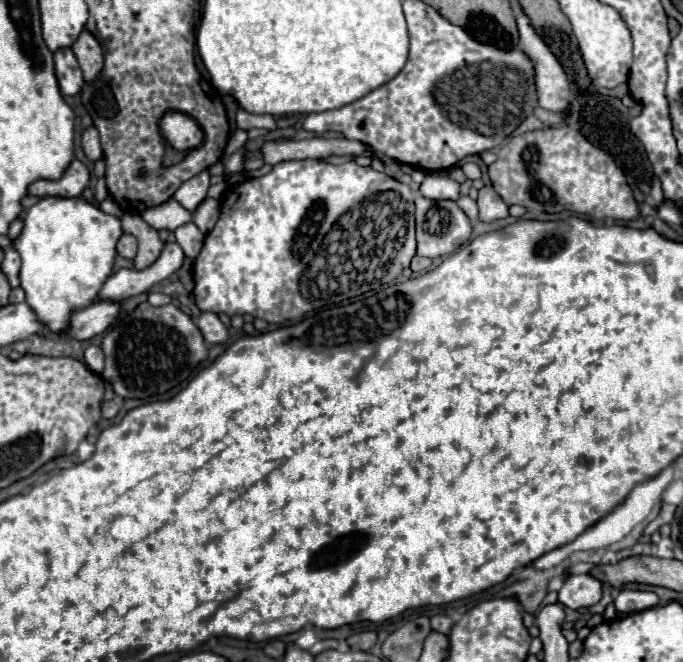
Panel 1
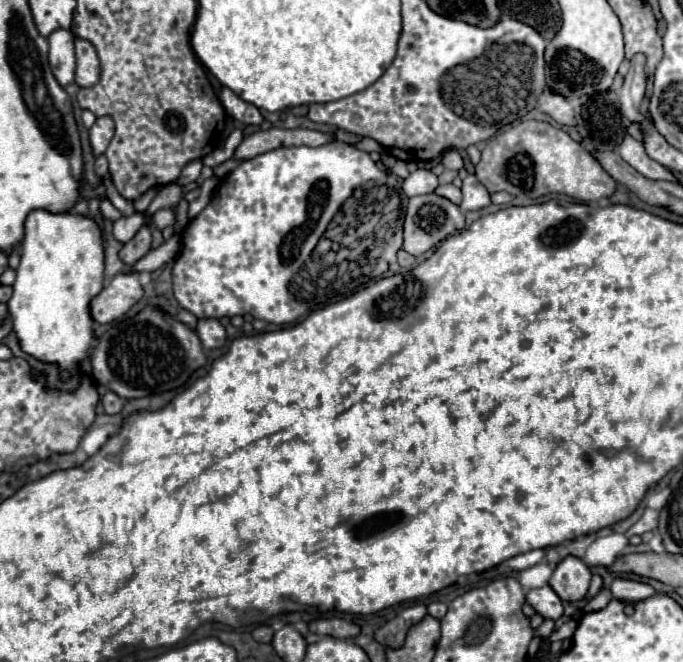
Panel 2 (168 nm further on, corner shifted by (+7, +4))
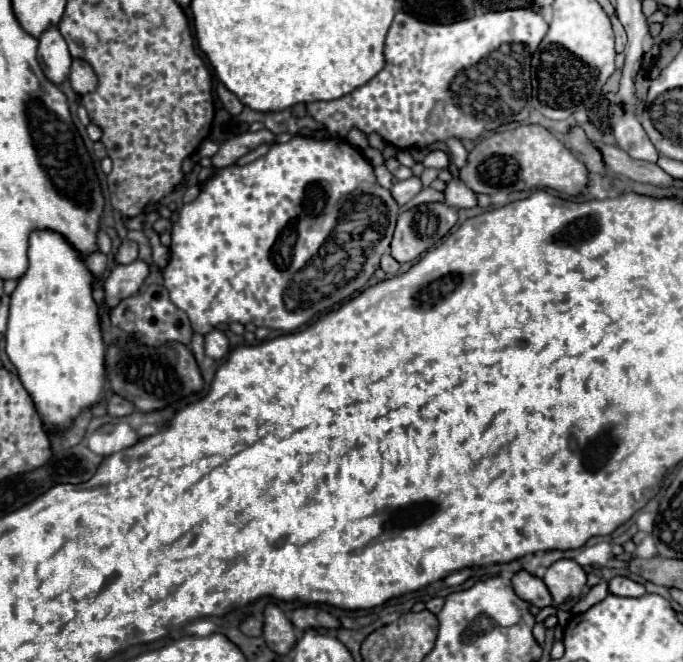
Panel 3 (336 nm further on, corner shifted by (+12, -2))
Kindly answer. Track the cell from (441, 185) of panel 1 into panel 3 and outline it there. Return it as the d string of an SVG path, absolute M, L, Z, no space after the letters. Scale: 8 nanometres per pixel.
M410 177L406 181L396 181L392 185L392 197L398 201L398 205L406 205L414 195L422 191L422 181L418 177Z

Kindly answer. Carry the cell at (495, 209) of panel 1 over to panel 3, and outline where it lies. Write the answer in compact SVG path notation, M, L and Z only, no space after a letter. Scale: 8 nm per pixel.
M452 179L448 183L444 197L446 197L446 205L450 205L454 209L472 209L478 205L476 193L472 189L468 189L460 179Z

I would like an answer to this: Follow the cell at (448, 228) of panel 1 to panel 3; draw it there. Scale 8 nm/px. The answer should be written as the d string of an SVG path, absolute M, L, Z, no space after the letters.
M426 203L426 205L416 205L404 213L400 213L398 223L396 223L396 231L394 231L394 239L390 245L390 255L398 261L398 263L408 263L414 261L416 257L420 257L426 249L430 249L432 245L436 245L458 221L458 213L454 207L448 207L446 203Z

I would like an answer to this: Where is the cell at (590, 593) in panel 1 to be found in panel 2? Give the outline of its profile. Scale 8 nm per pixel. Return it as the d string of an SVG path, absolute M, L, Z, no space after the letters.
M565 557L553 569L549 585L563 601L579 601L587 595L591 583L591 571L579 557Z

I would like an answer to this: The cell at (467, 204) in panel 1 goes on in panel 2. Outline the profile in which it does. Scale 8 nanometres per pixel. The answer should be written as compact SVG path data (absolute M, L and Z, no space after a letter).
M439 185L435 191L433 191L435 195L441 195L441 197L447 197L449 201L453 201L455 205L459 205L461 203L461 191L455 187L455 185Z

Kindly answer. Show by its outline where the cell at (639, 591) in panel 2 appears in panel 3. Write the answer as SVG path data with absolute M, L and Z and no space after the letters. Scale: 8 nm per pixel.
M614 577L610 583L608 583L608 589L612 595L618 595L618 597L642 597L646 593L644 585L640 583L634 583L632 579L628 577Z

